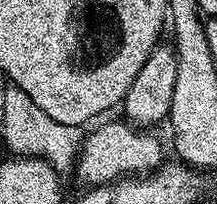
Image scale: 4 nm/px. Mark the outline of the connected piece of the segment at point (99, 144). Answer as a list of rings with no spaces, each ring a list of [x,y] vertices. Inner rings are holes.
[[[125,120],[120,121],[102,121],[97,124],[102,126],[94,125],[94,130],[84,135],[81,157],[77,159],[75,174],[86,182],[86,187],[104,186],[106,182],[116,182],[118,178],[145,176],[162,165],[161,142],[153,135],[154,131],[149,128],[138,128]]]

